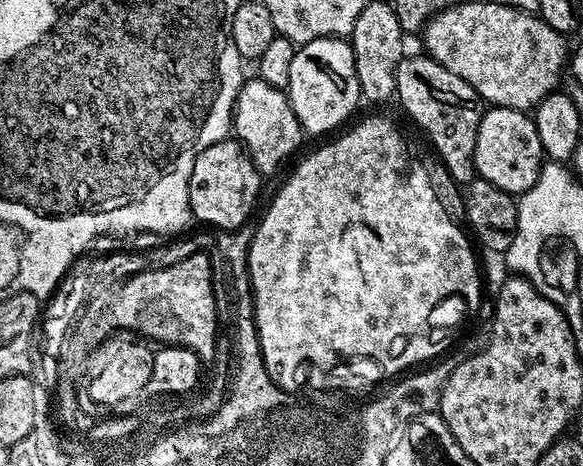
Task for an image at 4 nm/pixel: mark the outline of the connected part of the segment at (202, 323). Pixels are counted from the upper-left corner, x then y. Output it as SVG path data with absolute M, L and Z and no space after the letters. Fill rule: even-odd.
M200 252L156 270L144 270L127 278L128 289L120 293L120 301L108 309L108 317L122 331L137 334L161 346L188 348L201 362L217 359L218 324L214 291L212 290L212 261L207 252Z

